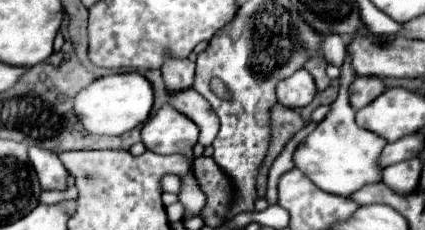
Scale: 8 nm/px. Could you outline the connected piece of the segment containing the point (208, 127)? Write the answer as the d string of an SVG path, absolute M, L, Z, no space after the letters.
M189 89L185 93L177 93L177 95L169 95L169 103L197 123L197 127L201 129L199 143L203 147L213 143L213 139L217 135L219 121L217 121L217 115L213 113L211 105L195 89Z

